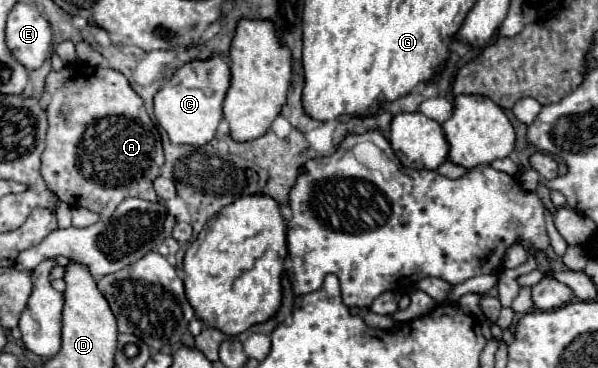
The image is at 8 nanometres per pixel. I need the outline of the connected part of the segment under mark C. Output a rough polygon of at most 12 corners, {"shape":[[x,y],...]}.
{"shape":[[222,55],[174,71],[154,97],[172,143],[206,145],[222,119]]}

